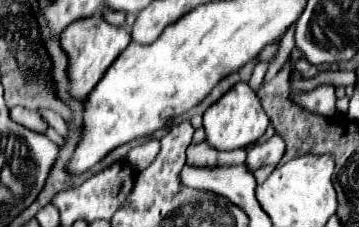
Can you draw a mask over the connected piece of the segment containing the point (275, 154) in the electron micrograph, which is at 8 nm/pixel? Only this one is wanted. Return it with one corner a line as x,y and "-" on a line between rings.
275,133
271,139
263,141
263,143
257,143
253,147
247,149
247,167
249,169
259,169
261,165
277,165
285,155
285,141
279,139
279,135

